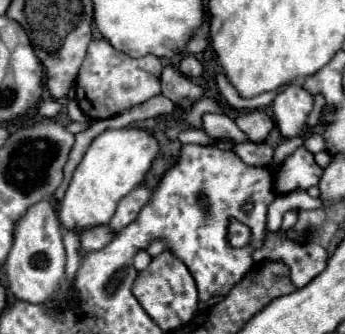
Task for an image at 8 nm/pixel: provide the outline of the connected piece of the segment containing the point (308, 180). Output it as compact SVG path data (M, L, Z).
M303 146L297 148L275 174L275 192L289 194L293 190L307 190L317 186L323 168L313 160L313 154Z

